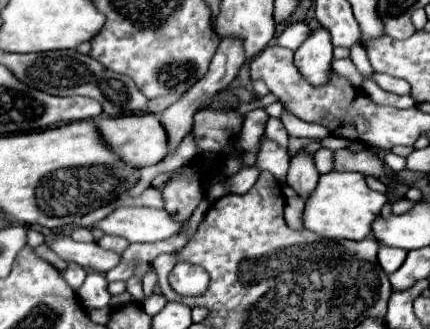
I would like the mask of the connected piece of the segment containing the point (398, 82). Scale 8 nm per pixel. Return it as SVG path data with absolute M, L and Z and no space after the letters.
M376 75L374 79L378 81L378 85L380 85L384 91L390 91L390 93L396 93L396 95L410 93L408 83L406 83L406 81L402 81L402 79L390 79L388 75Z

